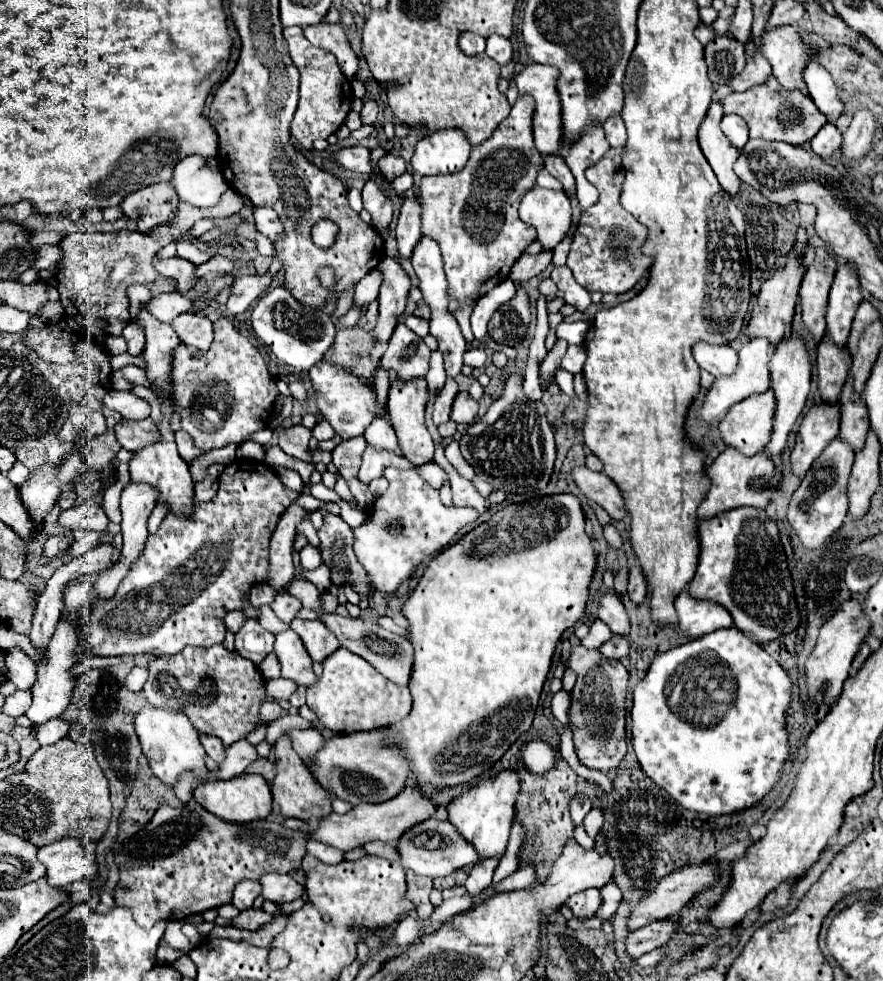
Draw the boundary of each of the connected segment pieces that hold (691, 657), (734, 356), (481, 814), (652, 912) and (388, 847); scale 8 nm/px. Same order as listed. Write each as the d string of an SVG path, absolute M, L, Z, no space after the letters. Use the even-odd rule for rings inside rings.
M722 628L716 630L714 634L706 634L702 638L690 640L682 646L674 646L668 652L662 652L654 658L652 666L648 668L646 676L638 682L634 690L634 706L632 706L632 746L636 752L636 758L646 772L648 778L652 778L658 786L662 786L674 800L678 800L684 808L698 812L698 814L708 814L708 816L726 816L734 814L740 810L746 810L760 802L764 794L772 788L772 784L780 778L780 768L782 762L788 758L788 734L786 734L786 724L784 724L784 712L790 704L790 692L792 692L792 682L788 674L780 668L780 664L766 654L766 650L750 640L746 634L742 634L736 628Z
M696 342L692 348L692 354L698 366L708 370L712 376L732 374L734 366L738 364L738 352L728 344Z
M500 772L492 780L480 782L478 786L462 792L452 804L448 804L448 822L458 830L458 834L476 848L480 860L502 858L508 846L510 828L514 822L514 802L520 790L520 778L516 772Z
M692 864L692 866L684 866L680 870L674 870L672 874L664 876L654 890L650 890L630 912L630 916L626 918L626 928L628 932L638 930L650 922L656 920L666 920L672 918L680 912L682 906L686 906L696 894L700 894L702 890L706 890L708 886L712 886L716 882L716 864Z
M374 840L374 842L368 842L368 844L362 844L362 848L368 854L376 854L376 856L382 856L382 858L388 858L388 860L398 860L398 852L394 852L394 844Z

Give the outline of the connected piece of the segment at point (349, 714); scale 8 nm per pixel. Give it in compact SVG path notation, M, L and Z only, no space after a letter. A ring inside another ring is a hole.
M338 648L324 662L324 672L314 686L306 690L308 706L318 716L320 724L332 732L378 730L400 722L410 714L412 698L408 686L400 686L382 676L372 664L346 648Z

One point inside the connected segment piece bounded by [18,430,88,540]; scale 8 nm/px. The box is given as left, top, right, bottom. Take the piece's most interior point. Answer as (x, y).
(39, 494)

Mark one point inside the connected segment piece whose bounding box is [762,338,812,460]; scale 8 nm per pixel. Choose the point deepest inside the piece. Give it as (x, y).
(790, 371)

